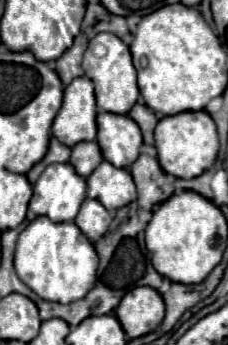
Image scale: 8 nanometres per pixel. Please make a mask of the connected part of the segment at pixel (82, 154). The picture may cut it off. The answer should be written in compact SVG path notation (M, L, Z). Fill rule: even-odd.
M79 142L71 148L71 164L77 170L79 176L87 178L99 164L101 164L103 156L99 152L99 144L93 142Z

